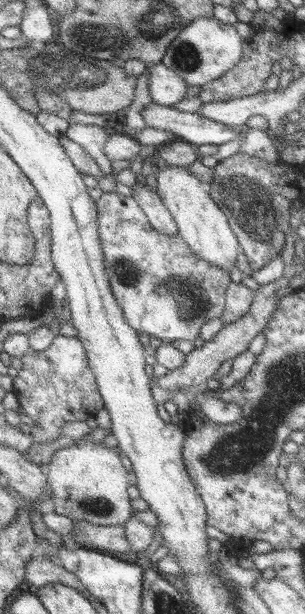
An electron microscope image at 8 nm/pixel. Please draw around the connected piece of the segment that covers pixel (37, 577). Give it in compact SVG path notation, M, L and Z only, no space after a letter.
M47 557L32 560L28 567L28 581L35 590L59 583L74 587L89 595L87 586L75 572L67 567L59 566L59 562L51 561Z

